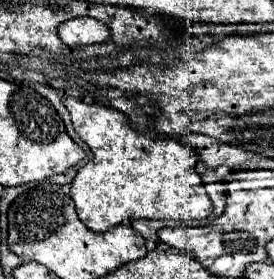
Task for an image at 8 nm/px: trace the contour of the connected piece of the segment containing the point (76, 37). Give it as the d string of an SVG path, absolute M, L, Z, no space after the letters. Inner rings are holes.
M78 18L68 20L64 22L64 26L60 26L60 38L68 46L82 46L82 44L106 42L110 34L102 22L96 22L94 18Z

